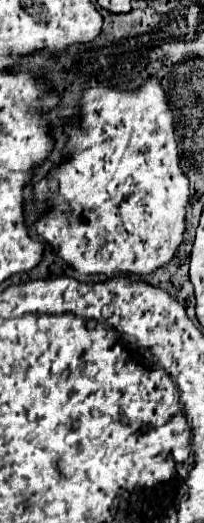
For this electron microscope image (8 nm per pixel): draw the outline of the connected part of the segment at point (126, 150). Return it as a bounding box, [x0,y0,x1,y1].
[34,79,188,275]

